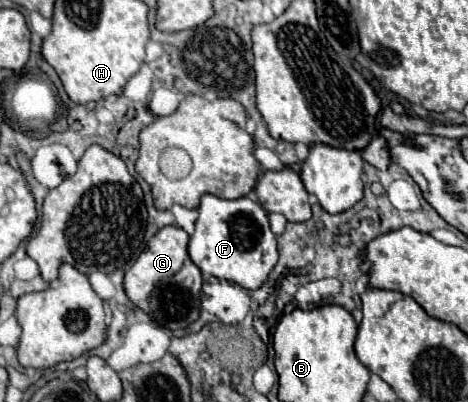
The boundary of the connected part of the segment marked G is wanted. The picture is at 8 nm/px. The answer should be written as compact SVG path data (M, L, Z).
M167 225L159 229L147 243L147 249L139 255L135 265L125 273L127 297L143 309L157 325L167 329L185 329L201 311L201 271L187 255L189 235L181 227Z

